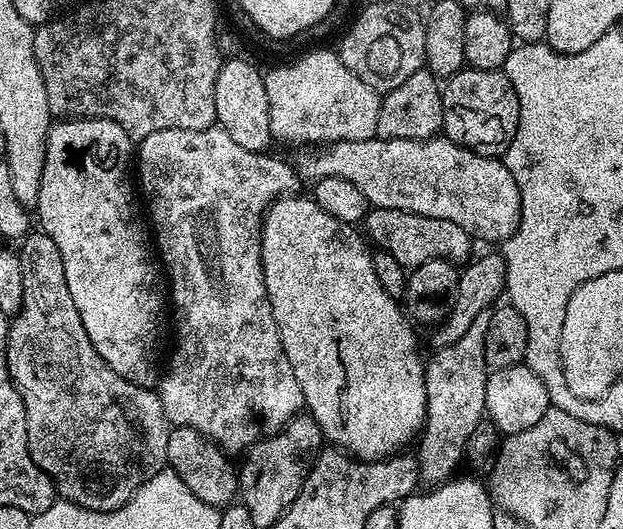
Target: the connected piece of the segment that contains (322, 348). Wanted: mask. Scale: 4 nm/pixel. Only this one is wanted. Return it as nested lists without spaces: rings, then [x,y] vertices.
[[[283,195],[277,198],[262,221],[262,266],[264,283],[268,291],[268,303],[272,307],[276,327],[280,331],[284,355],[288,355],[292,375],[296,375],[296,383],[300,383],[305,408],[320,427],[323,438],[331,446],[345,451],[359,461],[381,461],[401,454],[405,450],[402,448],[421,434],[426,423],[426,367],[424,357],[418,354],[418,337],[414,334],[416,329],[404,312],[403,306],[395,297],[388,295],[384,287],[380,287],[380,279],[376,279],[374,270],[374,259],[371,250],[366,250],[367,242],[363,234],[355,226],[328,215],[328,211],[321,209],[309,196],[302,196]]]

